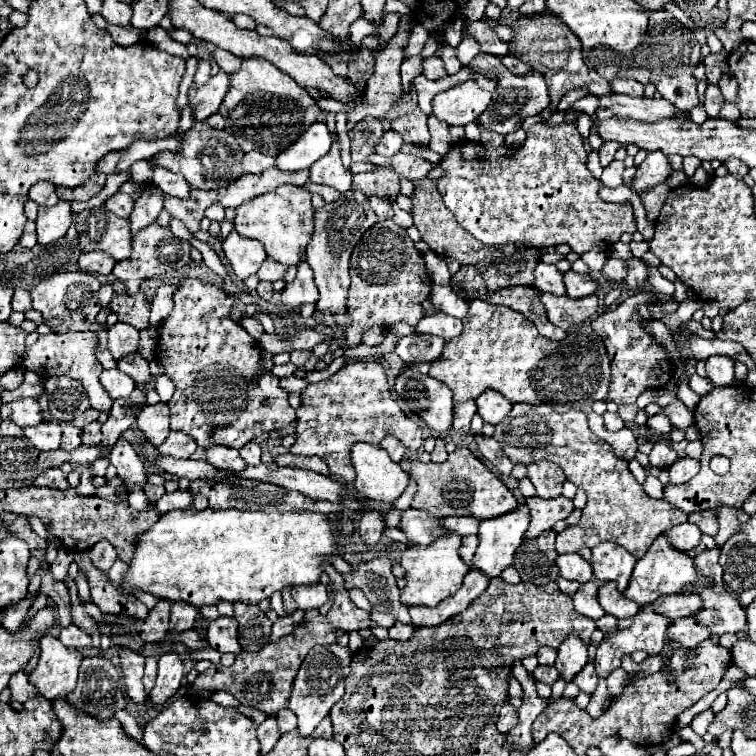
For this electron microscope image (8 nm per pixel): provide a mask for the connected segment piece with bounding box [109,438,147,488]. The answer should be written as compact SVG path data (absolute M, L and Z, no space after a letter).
M125 438L117 440L117 444L109 454L109 462L113 462L113 466L119 472L119 478L127 484L127 488L135 484L145 486L147 476L143 470L143 460L137 456L135 448Z

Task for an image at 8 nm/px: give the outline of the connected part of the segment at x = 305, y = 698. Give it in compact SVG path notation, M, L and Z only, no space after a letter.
M339 644L331 646L315 646L305 656L295 682L293 682L293 696L289 698L289 710L299 720L299 736L309 736L317 724L329 714L331 706L345 694L345 676L349 674L349 660L353 658L353 652L349 648L343 648Z

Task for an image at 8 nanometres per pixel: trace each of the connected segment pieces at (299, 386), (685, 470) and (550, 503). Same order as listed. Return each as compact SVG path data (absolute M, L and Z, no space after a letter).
M287 376L287 378L283 378L281 380L281 388L285 390L285 392L297 392L297 394L301 394L301 390L305 390L305 386L307 386L307 380L305 378L297 378L297 376Z
M679 458L669 468L669 484L685 484L699 472L699 460L695 458Z
M533 496L533 498L527 498L525 504L531 514L531 524L525 532L525 538L529 540L537 538L545 530L551 530L555 522L565 520L573 512L573 502L565 496L559 496L553 500L541 500Z

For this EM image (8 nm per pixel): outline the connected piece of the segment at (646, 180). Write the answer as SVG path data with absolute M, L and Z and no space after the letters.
M649 152L645 162L637 168L637 172L633 176L631 190L637 192L639 196L643 196L647 190L665 182L669 178L669 174L671 174L671 166L667 162L667 156L663 152Z

